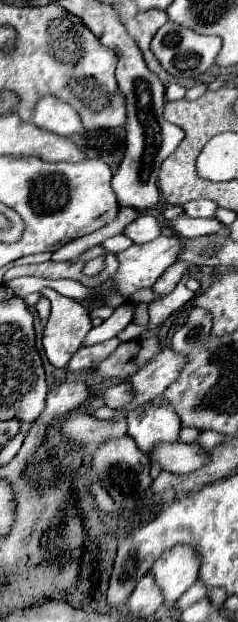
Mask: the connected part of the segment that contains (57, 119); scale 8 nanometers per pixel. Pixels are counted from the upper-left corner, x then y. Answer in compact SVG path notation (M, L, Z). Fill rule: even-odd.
M46 96L36 102L32 112L32 122L42 130L48 130L60 136L70 136L82 130L82 122L78 114L66 102L54 96Z

